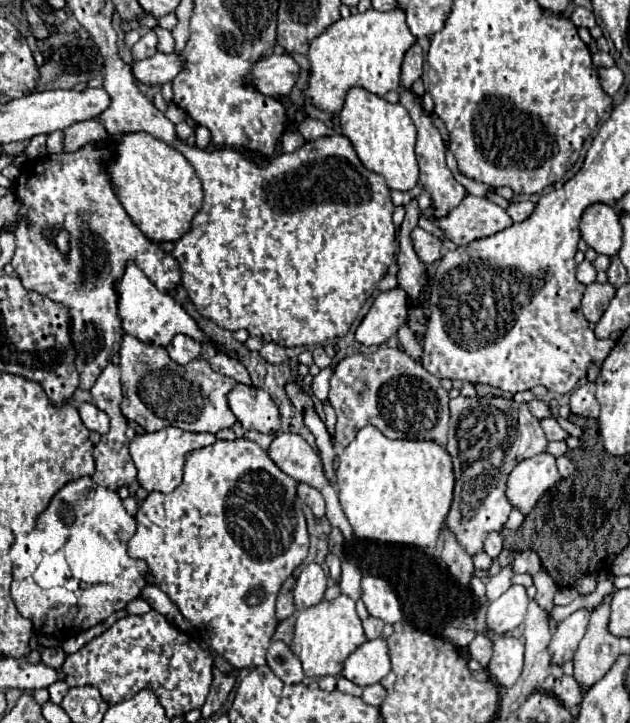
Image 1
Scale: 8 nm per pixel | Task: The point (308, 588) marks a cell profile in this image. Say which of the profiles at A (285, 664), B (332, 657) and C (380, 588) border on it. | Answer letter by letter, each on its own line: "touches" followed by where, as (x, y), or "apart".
A: apart
B: touches (310, 606)
C: apart

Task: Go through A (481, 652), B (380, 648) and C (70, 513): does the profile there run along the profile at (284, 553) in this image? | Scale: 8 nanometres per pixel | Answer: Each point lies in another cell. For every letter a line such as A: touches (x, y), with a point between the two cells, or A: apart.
A: apart
B: apart
C: touches (127, 547)

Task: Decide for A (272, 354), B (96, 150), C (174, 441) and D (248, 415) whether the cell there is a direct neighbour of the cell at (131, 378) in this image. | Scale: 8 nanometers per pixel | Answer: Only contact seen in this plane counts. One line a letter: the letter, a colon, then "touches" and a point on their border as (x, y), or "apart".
A: apart
B: touches (121, 343)
C: touches (182, 428)
D: touches (228, 403)

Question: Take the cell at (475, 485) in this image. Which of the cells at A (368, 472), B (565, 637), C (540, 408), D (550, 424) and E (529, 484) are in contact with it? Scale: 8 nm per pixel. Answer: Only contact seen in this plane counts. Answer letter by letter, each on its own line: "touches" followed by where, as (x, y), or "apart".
A: touches (454, 484)
B: apart
C: touches (532, 413)
D: touches (543, 431)
E: touches (510, 472)

